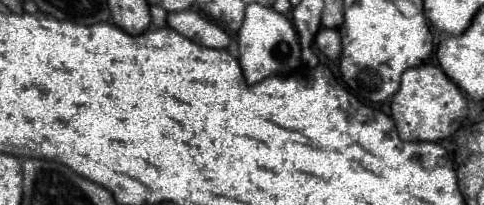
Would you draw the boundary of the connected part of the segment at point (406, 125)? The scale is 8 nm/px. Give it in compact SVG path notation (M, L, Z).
M434 64L408 68L402 74L400 90L392 98L392 118L402 140L438 142L454 134L468 114L466 94Z

